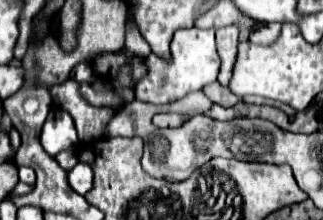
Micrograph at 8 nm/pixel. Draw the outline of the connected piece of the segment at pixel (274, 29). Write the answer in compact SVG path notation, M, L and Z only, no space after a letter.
M278 22L256 24L250 30L250 42L254 42L254 44L272 44L278 38L280 28L282 28L282 24L278 24Z

